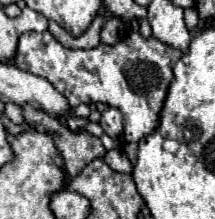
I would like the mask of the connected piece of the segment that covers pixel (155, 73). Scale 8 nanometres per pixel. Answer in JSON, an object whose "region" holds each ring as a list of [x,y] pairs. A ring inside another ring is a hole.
{"region":[[[48,30],[26,32],[20,36],[16,52],[16,68],[44,76],[66,100],[72,110],[78,104],[108,104],[124,114],[124,152],[130,162],[136,162],[136,146],[142,136],[154,132],[158,124],[158,112],[166,98],[168,84],[172,80],[172,66],[180,60],[182,52],[150,36],[144,38],[140,32],[124,32],[114,44],[98,44],[92,50],[70,50],[64,48]]]}

